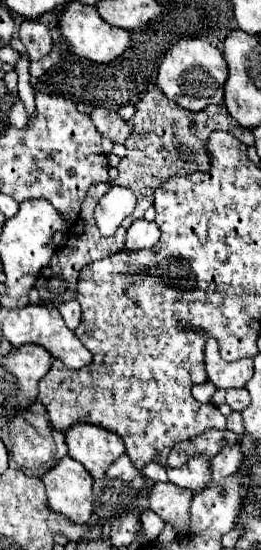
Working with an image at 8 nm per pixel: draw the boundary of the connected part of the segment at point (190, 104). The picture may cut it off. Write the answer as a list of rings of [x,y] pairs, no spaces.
[[[183,39],[175,43],[159,65],[157,85],[177,105],[189,111],[203,111],[207,105],[223,101],[223,83],[227,79],[227,63],[223,53],[203,39]]]

